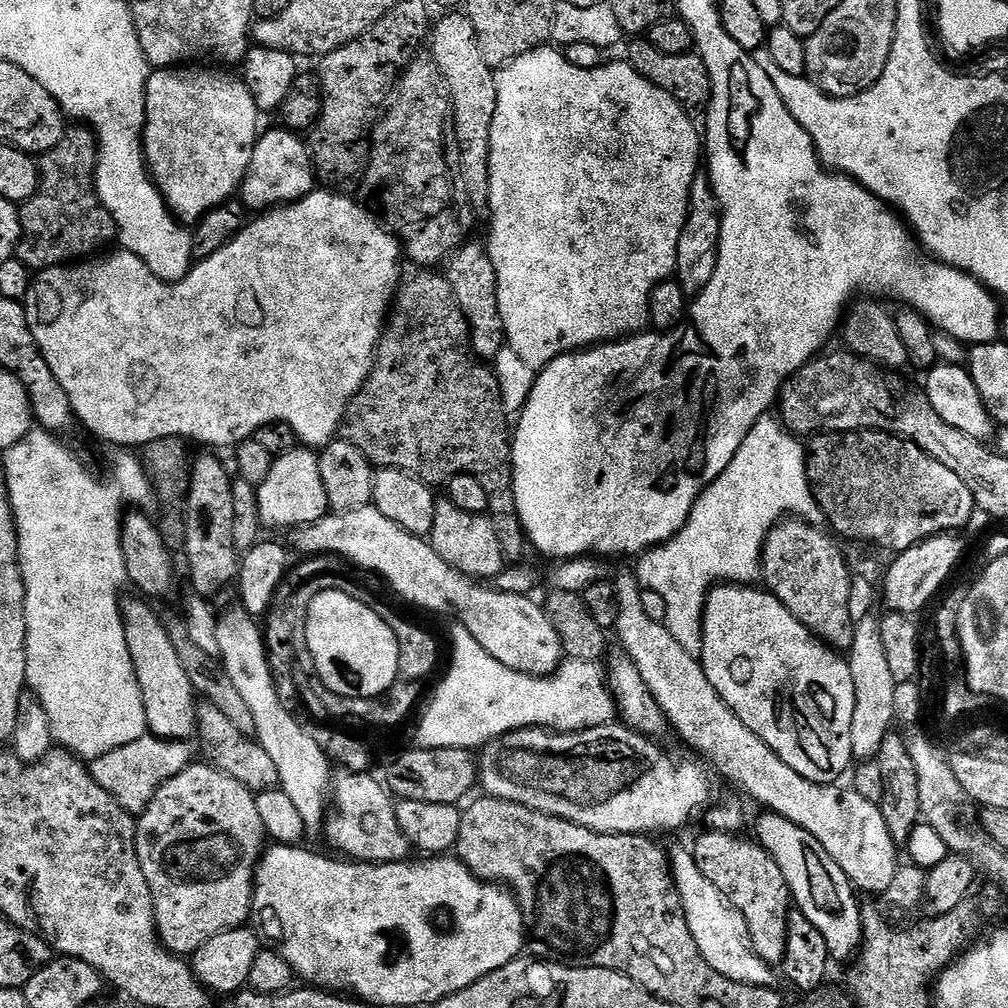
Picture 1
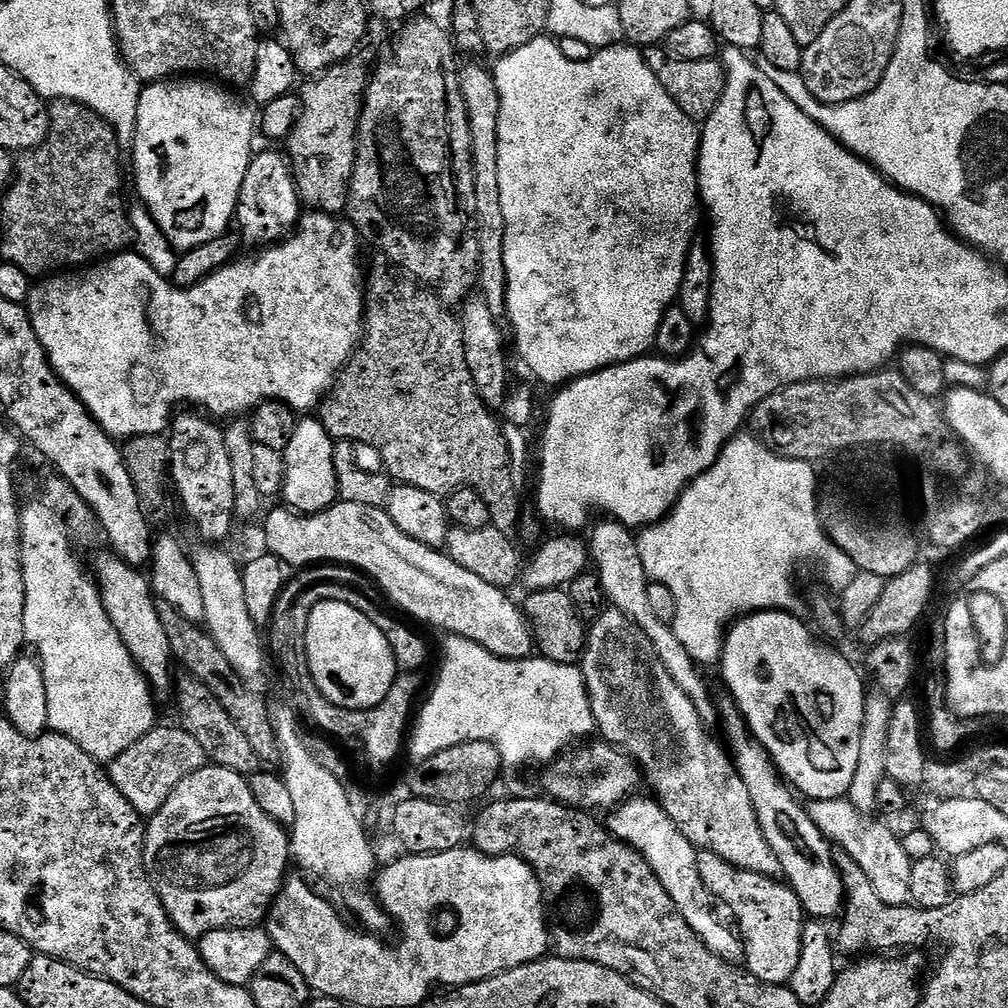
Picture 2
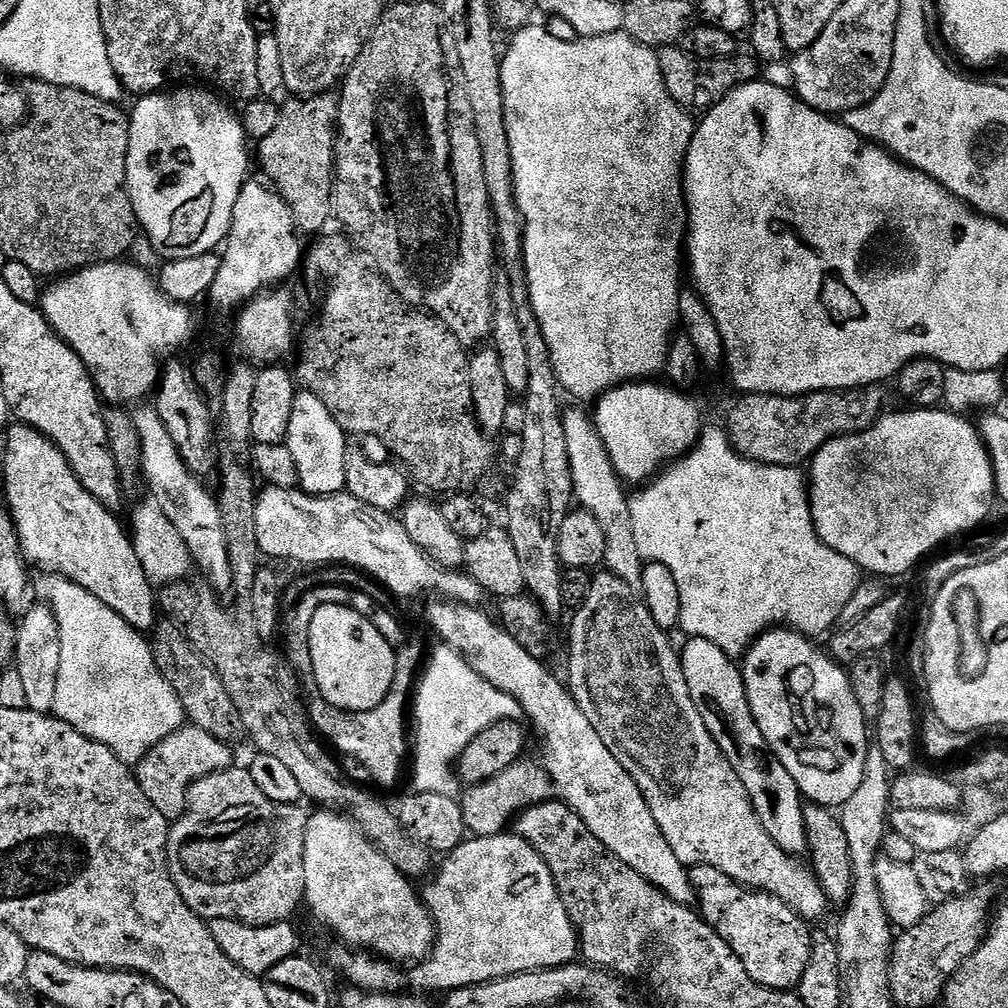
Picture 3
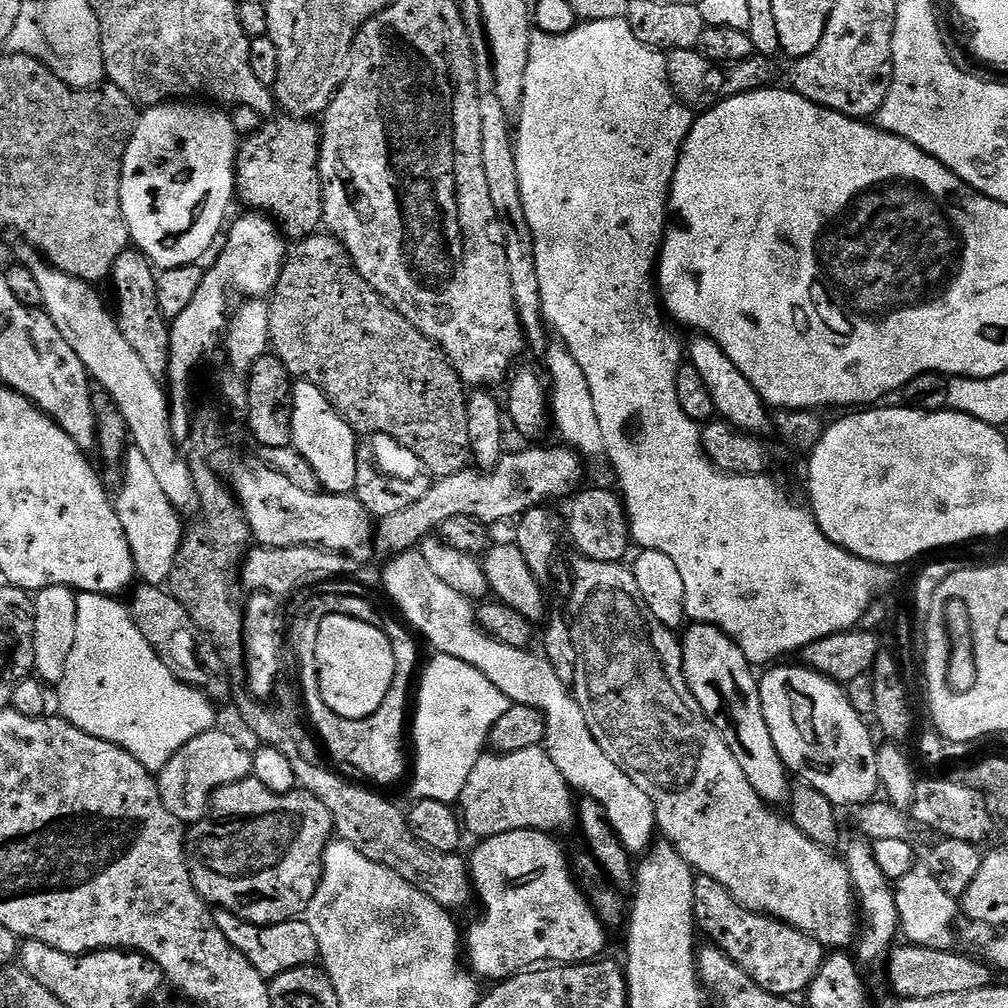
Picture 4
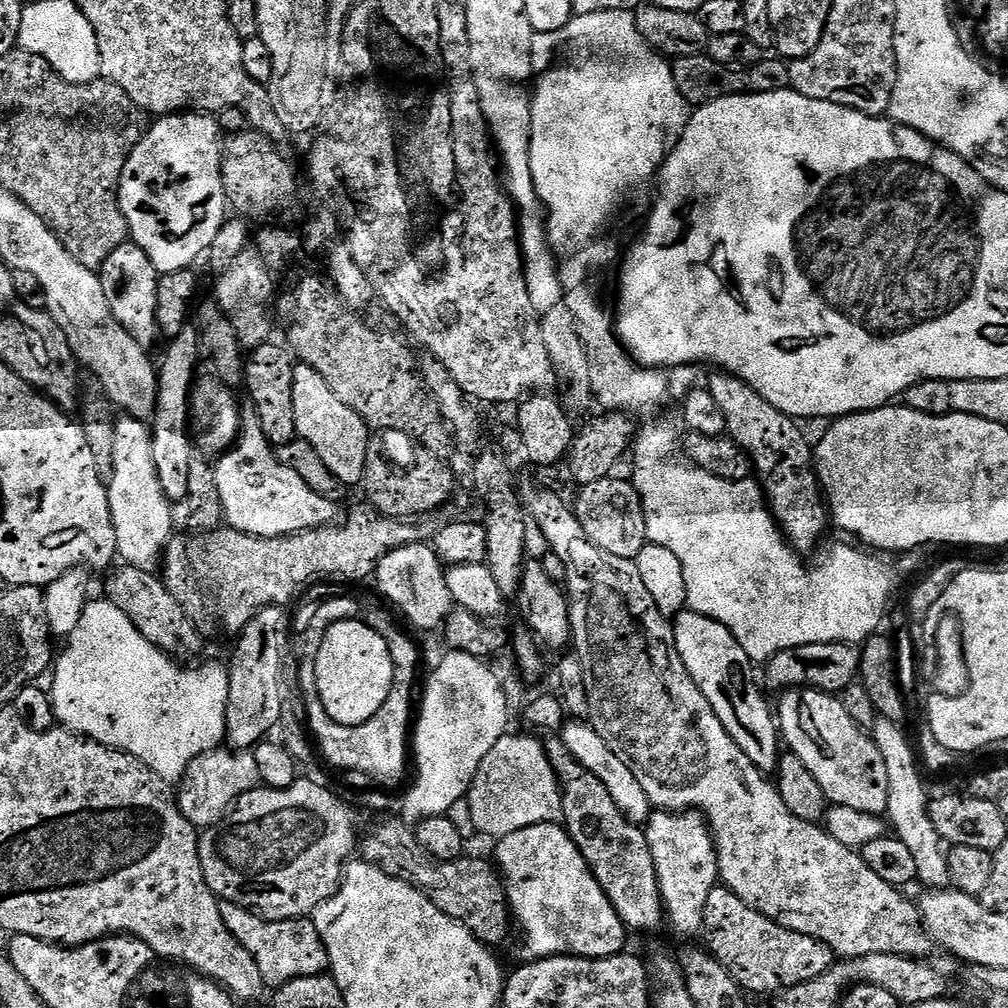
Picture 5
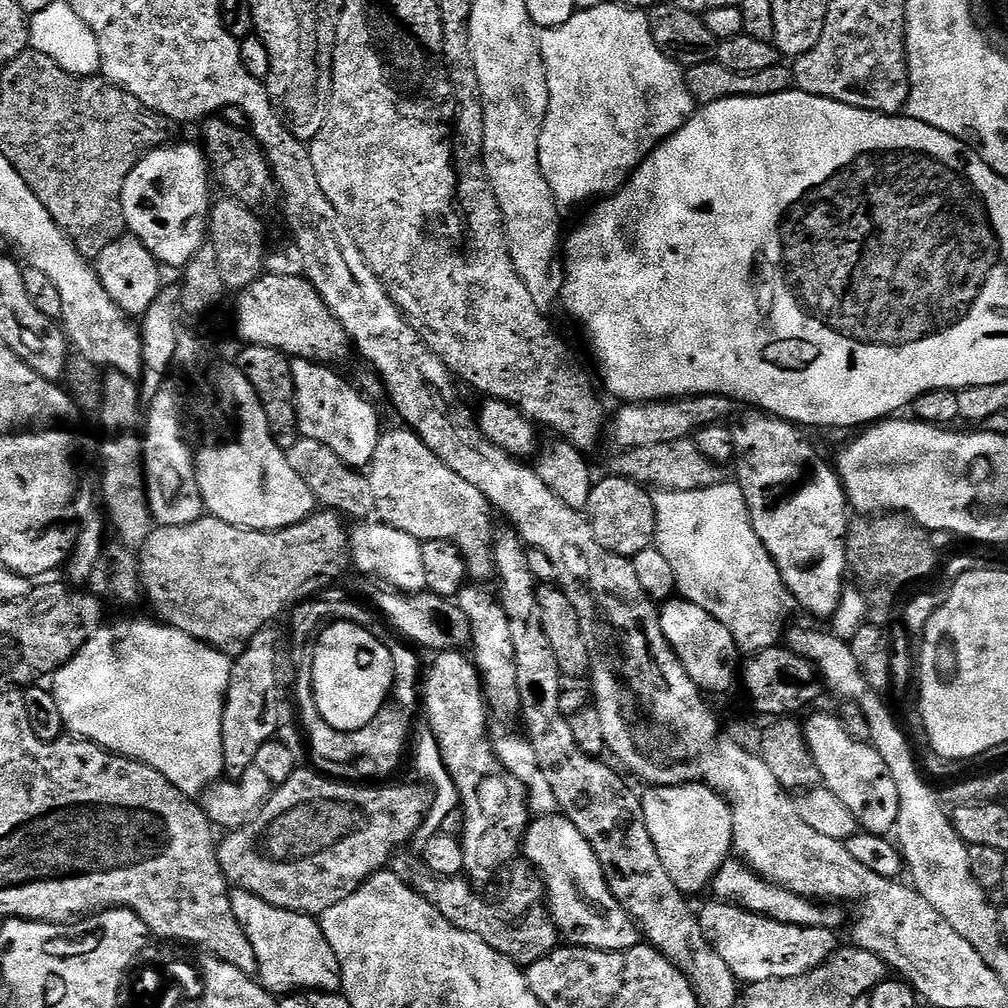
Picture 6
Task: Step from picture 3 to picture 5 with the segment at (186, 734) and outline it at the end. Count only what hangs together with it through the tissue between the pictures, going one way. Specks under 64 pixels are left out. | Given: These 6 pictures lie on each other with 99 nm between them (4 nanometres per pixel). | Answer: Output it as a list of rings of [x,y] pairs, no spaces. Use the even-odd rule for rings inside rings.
[[[228,746],[203,752],[186,770],[178,785],[180,809],[197,830],[212,828],[231,813],[233,804],[242,794],[261,787],[255,751],[233,750]]]

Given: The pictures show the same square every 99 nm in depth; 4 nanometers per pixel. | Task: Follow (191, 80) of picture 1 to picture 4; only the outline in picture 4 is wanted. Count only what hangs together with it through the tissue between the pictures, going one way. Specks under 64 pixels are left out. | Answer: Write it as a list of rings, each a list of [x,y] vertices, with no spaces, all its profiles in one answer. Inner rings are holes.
[[[176,102],[161,104],[155,108],[149,108],[140,117],[136,126],[136,133],[132,136],[130,146],[124,155],[122,166],[122,178],[120,179],[120,201],[122,202],[122,214],[128,227],[128,235],[131,243],[139,251],[143,252],[157,269],[173,268],[183,264],[195,264],[201,258],[200,255],[211,246],[220,232],[220,227],[229,219],[228,207],[234,204],[234,193],[236,190],[236,153],[238,151],[238,137],[232,125],[231,115],[227,111],[212,108],[179,108]]]

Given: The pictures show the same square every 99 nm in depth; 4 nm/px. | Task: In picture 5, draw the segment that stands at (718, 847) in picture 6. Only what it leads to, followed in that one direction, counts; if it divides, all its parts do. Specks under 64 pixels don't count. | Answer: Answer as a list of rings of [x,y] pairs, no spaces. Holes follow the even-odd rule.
[[[656,810],[646,821],[646,831],[667,927],[672,927],[680,936],[692,936],[695,932],[697,935],[704,926],[706,898],[710,898],[710,890],[717,888],[720,880],[712,829],[695,810]]]

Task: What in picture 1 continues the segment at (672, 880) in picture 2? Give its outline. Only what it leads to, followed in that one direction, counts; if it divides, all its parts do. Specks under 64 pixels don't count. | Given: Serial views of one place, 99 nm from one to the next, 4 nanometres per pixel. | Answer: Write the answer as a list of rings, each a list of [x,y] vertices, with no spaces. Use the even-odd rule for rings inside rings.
[[[676,848],[670,852],[672,880],[682,902],[682,910],[686,918],[686,926],[690,926],[690,934],[694,934],[702,958],[713,970],[718,970],[722,978],[730,978],[730,982],[738,982],[746,986],[764,986],[771,988],[777,982],[773,965],[767,964],[752,948],[752,939],[746,926],[746,918],[742,918],[739,910],[729,904],[728,899],[698,870],[698,862],[691,851]]]

